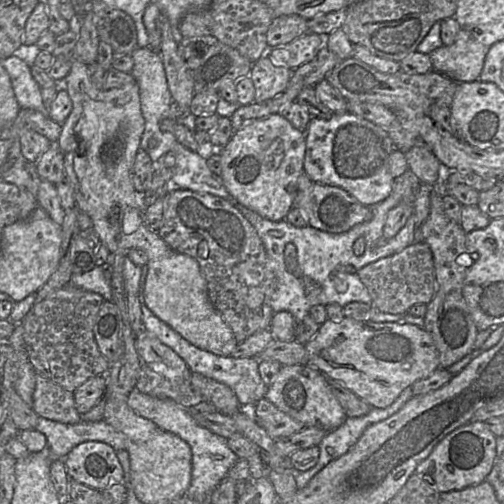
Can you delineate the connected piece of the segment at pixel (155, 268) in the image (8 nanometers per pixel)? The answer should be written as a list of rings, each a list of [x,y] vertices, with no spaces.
[[[73,59],[70,71],[60,85],[72,101],[72,111],[63,123],[56,146],[63,153],[65,176],[74,188],[76,207],[91,218],[92,228],[111,254],[133,248],[146,252],[148,272],[144,285],[144,301],[156,317],[196,347],[219,356],[231,355],[238,343],[232,329],[209,299],[207,283],[198,262],[171,249],[157,232],[150,230],[145,224],[142,196],[135,190],[132,182],[132,168],[145,129],[137,82],[127,83],[121,88],[99,90],[89,79],[88,65]]]

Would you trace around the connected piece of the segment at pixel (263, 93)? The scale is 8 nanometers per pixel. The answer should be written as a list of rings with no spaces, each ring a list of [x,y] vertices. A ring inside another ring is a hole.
[[[261,56],[252,64],[249,77],[255,89],[255,103],[262,103],[282,94],[293,70],[275,65],[269,57]]]

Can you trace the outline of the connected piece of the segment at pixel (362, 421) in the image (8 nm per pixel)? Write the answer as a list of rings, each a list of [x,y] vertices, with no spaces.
[[[407,387],[390,406],[373,407],[366,415],[347,417],[340,427],[327,432],[319,443],[320,455],[317,464],[309,470],[295,472],[298,489],[306,487],[309,481],[330,461],[342,456],[354,446],[368,426],[389,418],[413,396],[411,387]]]

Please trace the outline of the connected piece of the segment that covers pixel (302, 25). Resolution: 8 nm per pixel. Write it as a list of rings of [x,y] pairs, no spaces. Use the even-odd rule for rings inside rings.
[[[281,15],[274,17],[267,30],[267,46],[273,48],[292,42],[308,33],[308,20],[297,15]]]

